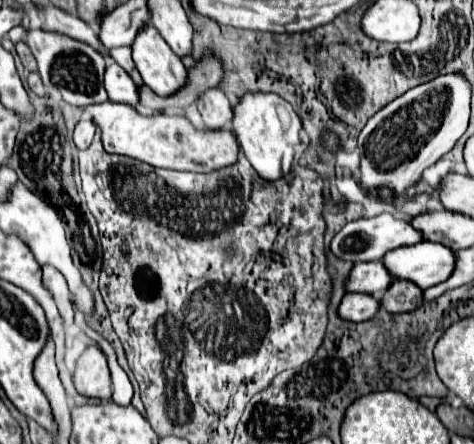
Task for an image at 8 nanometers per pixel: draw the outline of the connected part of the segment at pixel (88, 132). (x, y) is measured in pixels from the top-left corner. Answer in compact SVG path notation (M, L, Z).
M89 116L81 118L79 124L77 124L77 128L75 128L75 134L73 134L73 140L75 140L77 148L79 148L79 150L81 150L81 148L87 148L87 146L91 144L95 132L97 132L95 122L93 122Z

